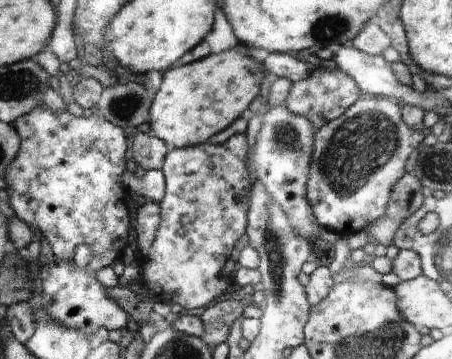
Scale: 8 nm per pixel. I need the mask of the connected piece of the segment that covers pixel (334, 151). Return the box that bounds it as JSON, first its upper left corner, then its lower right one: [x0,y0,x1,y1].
[306,94,424,237]

